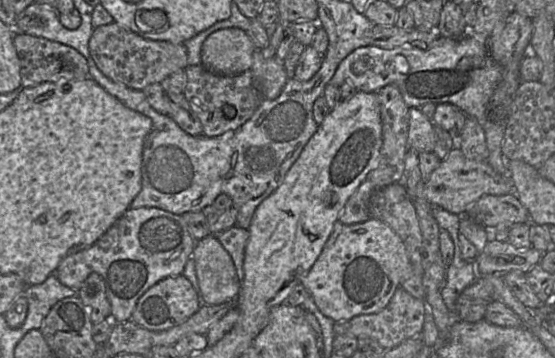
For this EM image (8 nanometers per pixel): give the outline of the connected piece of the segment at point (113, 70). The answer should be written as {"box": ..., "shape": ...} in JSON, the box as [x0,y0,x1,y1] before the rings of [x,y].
{"box":[89,22,188,90],"shape":[[[116,22],[94,29],[89,50],[105,76],[134,90],[143,90],[153,83],[161,83],[167,76],[178,70],[185,70],[188,66],[184,44],[148,40]]]}

